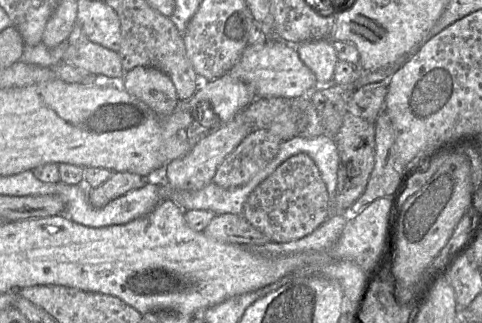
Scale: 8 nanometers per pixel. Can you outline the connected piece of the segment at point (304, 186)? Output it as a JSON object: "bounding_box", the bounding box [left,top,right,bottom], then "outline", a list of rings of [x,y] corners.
{"bounding_box":[242,153,330,243],"outline":[[[304,153],[281,164],[248,196],[242,216],[263,232],[271,241],[286,243],[302,238],[330,217],[330,198],[313,159]]]}

